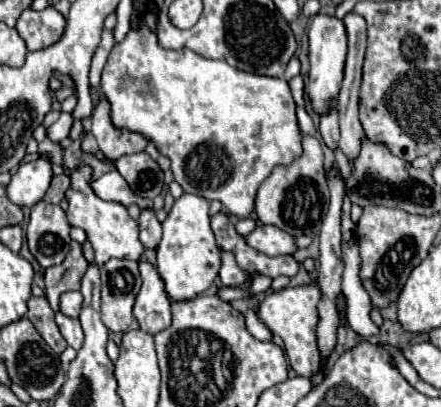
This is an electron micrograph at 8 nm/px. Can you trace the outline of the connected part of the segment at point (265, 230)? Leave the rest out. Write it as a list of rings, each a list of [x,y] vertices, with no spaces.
[[[259,225],[251,235],[247,235],[247,243],[259,253],[265,253],[269,257],[293,255],[297,251],[295,237],[283,233],[283,229],[275,225]]]

